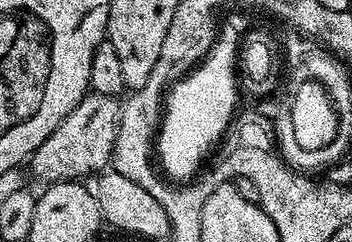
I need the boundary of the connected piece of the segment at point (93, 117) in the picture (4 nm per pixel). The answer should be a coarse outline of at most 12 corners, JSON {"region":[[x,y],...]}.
{"region":[[84,96],[31,155],[42,182],[110,165],[120,101]]}

